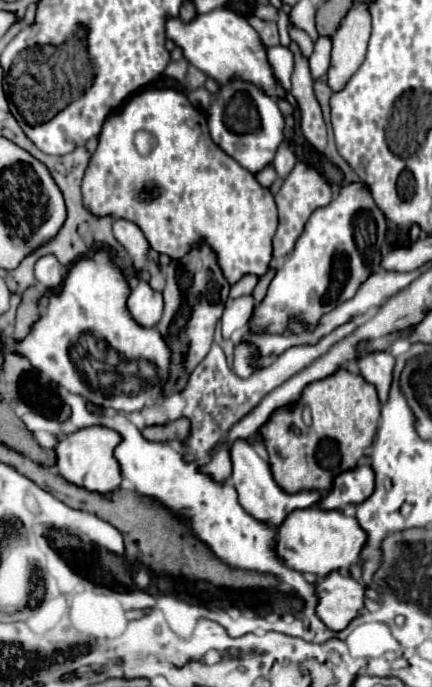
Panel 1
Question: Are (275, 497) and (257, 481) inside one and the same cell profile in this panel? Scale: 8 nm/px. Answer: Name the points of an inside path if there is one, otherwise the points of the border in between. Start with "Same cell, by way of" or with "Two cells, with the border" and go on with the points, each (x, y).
Same cell, by way of (270, 485)

